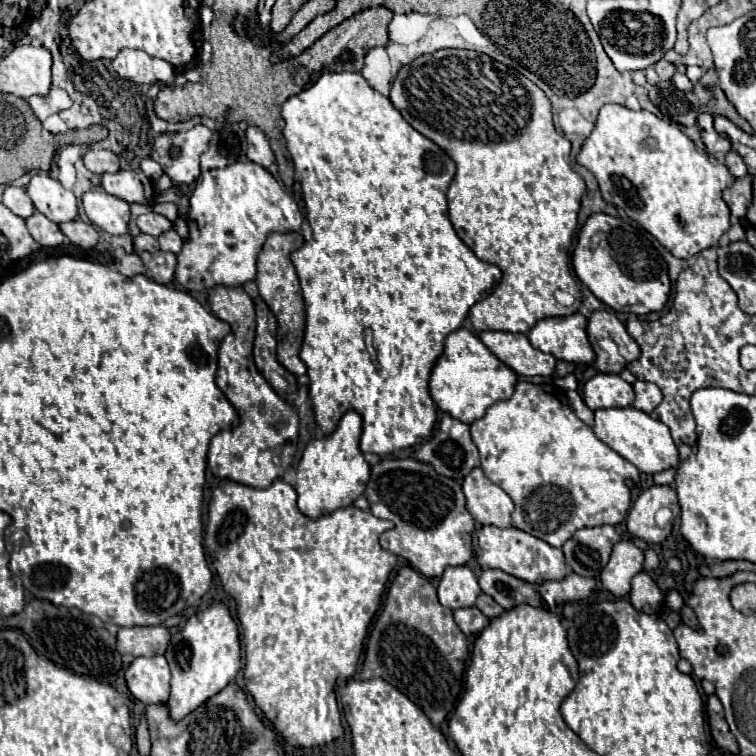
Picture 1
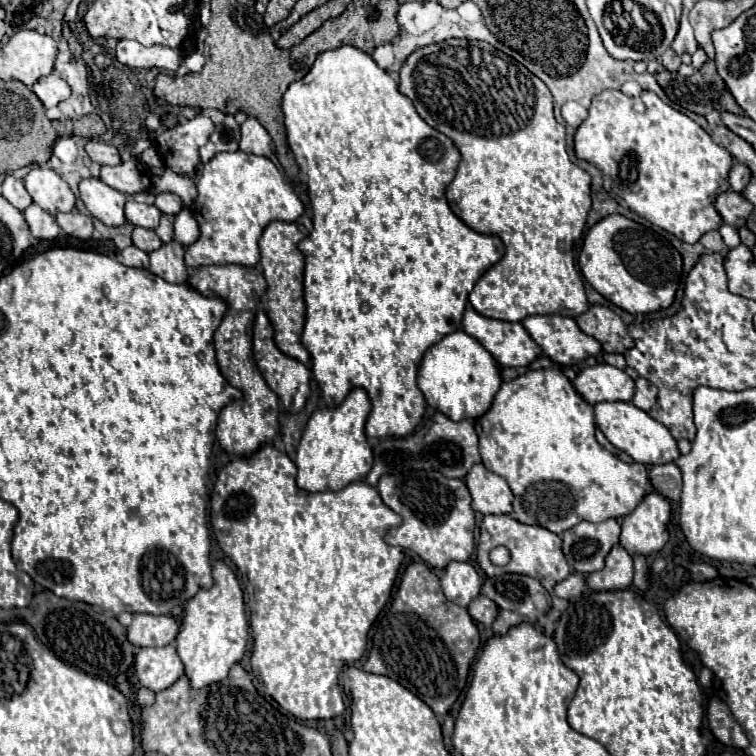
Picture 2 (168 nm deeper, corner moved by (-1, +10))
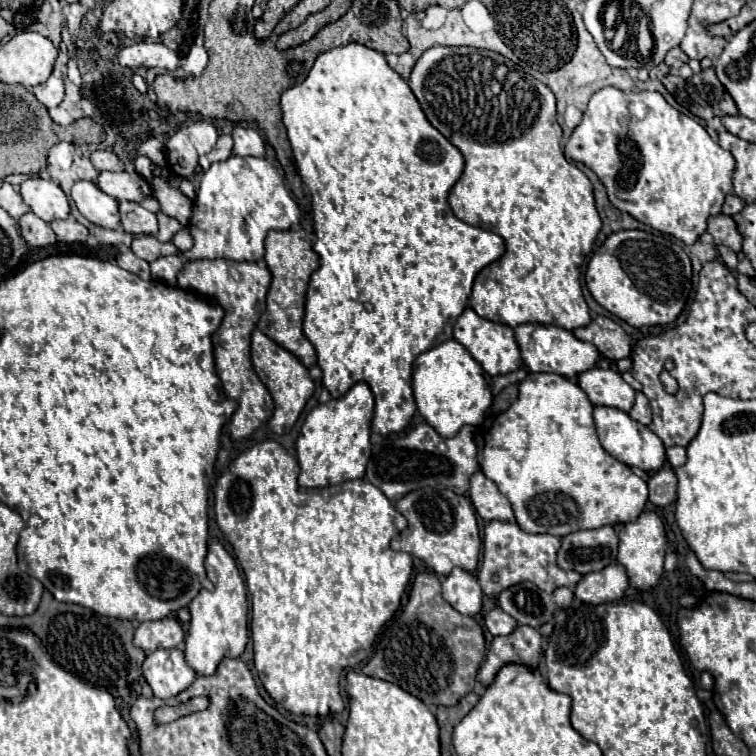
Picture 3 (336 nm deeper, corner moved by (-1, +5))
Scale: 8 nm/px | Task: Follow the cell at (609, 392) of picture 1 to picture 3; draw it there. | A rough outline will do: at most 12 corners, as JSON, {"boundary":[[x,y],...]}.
{"boundary":[[588,369],[578,385],[592,405],[630,411],[634,389],[614,369]]}

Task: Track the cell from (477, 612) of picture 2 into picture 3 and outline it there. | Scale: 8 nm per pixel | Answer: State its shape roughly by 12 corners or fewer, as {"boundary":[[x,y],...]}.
{"boundary":[[500,607],[486,613],[492,635],[508,635],[518,623]]}

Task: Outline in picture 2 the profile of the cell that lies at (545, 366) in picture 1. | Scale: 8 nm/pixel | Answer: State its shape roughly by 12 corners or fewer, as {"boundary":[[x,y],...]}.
{"boundary":[[468,308],[462,330],[502,368],[528,366],[538,344],[520,322]]}

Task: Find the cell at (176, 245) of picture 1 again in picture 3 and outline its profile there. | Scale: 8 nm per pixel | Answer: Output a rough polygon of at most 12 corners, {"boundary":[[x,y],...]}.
{"boundary":[[158,213],[158,241],[170,241],[182,229],[176,219]]}

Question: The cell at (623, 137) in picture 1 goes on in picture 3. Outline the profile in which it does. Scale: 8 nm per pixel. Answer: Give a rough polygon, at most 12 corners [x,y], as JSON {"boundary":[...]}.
{"boundary":[[648,91],[592,95],[568,159],[686,245],[732,191],[732,153]]}

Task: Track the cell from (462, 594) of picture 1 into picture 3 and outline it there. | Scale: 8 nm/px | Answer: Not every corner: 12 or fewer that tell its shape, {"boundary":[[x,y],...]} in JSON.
{"boundary":[[460,567],[444,577],[442,597],[462,615],[482,609],[478,579]]}

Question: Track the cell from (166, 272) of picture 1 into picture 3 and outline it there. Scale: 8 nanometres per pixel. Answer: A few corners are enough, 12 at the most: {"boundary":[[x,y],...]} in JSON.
{"boundary":[[180,255],[150,263],[152,277],[176,285],[184,261]]}

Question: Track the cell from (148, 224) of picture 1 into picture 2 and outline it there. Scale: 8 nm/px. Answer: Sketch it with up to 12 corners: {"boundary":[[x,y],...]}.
{"boundary":[[128,198],[124,212],[130,224],[156,228],[162,212]]}

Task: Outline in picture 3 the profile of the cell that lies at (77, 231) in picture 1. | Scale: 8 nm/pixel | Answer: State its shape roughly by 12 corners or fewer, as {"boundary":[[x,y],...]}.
{"boundary":[[74,217],[50,223],[58,241],[84,243],[88,229]]}

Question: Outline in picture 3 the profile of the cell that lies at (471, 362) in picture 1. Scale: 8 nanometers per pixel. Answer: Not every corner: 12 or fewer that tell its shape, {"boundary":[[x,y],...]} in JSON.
{"boundary":[[456,339],[416,357],[418,413],[442,437],[492,405],[482,365]]}

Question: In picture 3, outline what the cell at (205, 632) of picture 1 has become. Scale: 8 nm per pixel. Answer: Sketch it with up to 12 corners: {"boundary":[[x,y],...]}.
{"boundary":[[230,553],[206,555],[214,591],[190,603],[186,663],[214,675],[248,643],[246,585]]}

